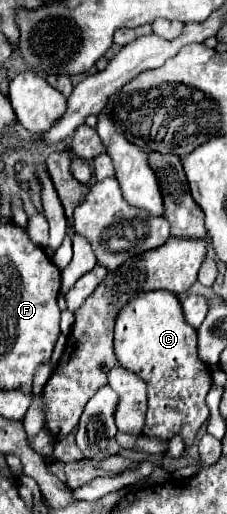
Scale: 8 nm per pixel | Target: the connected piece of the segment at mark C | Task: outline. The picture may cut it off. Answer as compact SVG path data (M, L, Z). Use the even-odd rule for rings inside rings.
M167 290L141 292L131 298L119 312L115 322L115 356L121 366L139 374L147 382L149 408L145 418L143 434L171 440L175 434L181 434L185 446L191 446L197 430L209 418L209 408L205 406L205 396L211 390L211 368L197 356L197 332L193 326L183 322L179 298Z

